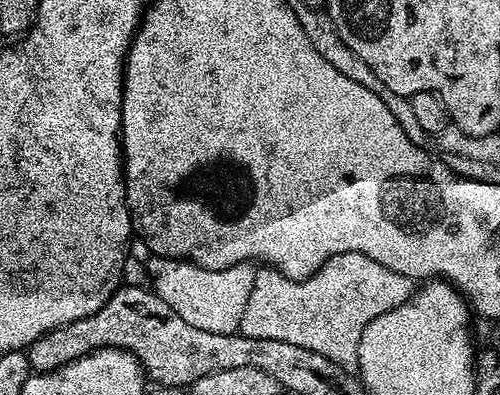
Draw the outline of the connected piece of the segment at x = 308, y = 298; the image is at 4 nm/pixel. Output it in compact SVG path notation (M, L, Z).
M359 252L336 254L328 258L328 262L324 262L316 274L303 280L293 280L280 274L280 270L262 266L256 271L256 283L252 285L238 330L248 338L272 338L275 342L292 342L292 346L304 346L304 350L316 350L316 354L324 354L324 358L332 358L332 362L353 369L358 362L360 338L368 322L406 303L415 291L415 281L404 274L396 274L396 270L388 270L388 266L380 266L380 262Z

